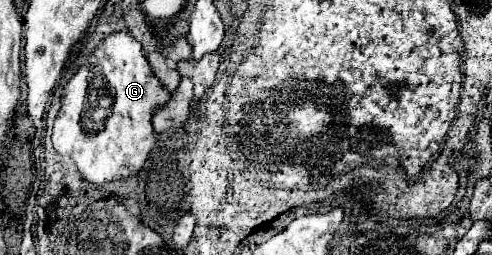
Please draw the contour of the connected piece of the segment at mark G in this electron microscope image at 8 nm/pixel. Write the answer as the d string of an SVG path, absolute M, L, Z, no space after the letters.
M127 30L115 32L95 48L87 64L83 64L63 88L61 110L53 124L53 146L57 154L71 156L83 180L93 186L103 186L137 176L139 170L147 164L151 150L155 148L157 134L153 132L151 116L155 110L163 108L167 100L171 100L171 94L163 86L159 86L159 80L151 72L151 66L143 54L143 46L135 38L131 38Z

